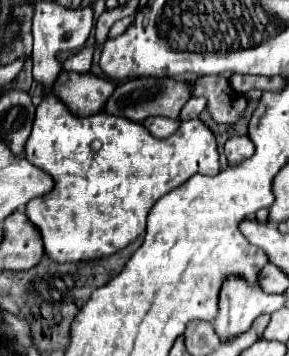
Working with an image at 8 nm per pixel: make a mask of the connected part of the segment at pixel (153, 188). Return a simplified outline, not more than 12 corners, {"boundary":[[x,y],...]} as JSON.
{"boundary":[[37,106],[27,204],[53,262],[111,256],[153,204],[217,174],[201,120],[143,124]]}

